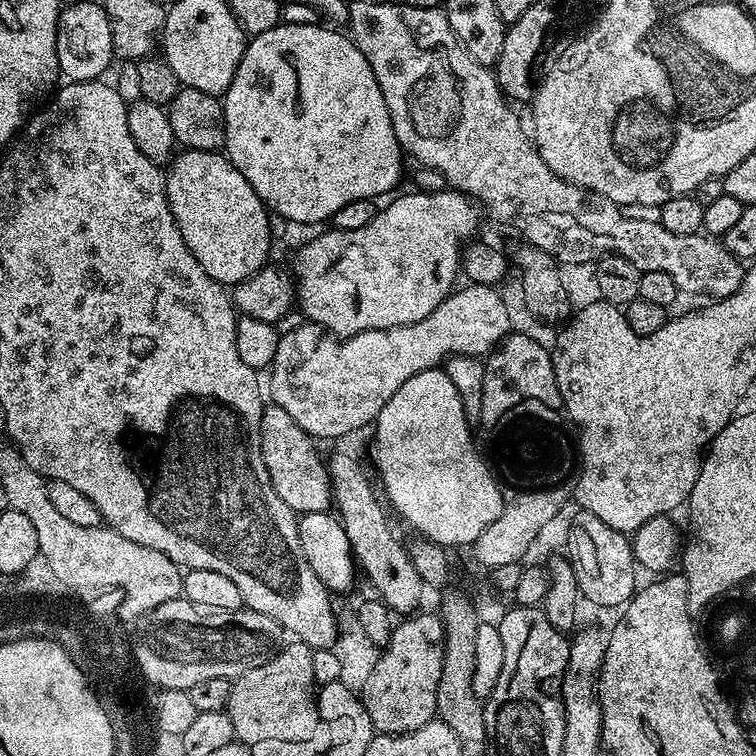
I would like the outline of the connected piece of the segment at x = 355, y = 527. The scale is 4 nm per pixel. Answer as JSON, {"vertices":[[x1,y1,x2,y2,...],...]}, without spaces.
{"vertices":[[336,452,332,457,329,455,326,463,332,483,332,504,341,526,346,530,346,538,359,571,368,575,365,576,367,583,379,589,381,600,393,613,415,613,421,607,420,599,426,593,425,582,418,570,414,570,408,548,400,545,399,538,392,533,392,524,376,501,376,494,363,466,348,452]]}

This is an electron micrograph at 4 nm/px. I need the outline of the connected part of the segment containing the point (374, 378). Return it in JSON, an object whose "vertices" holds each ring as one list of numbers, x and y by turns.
{"vertices":[[474,283,455,289,421,322,404,327,362,331,357,335,338,339,319,324,302,322,294,330,279,335,275,358,270,366,272,374,268,396,271,403,285,410,313,439,340,438,367,423,373,423,382,406,414,373,439,367,450,356,483,357,497,347,510,331,503,293,493,285]]}

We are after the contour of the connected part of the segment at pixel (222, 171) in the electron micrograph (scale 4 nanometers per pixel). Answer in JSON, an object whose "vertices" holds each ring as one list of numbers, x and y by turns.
{"vertices":[[181,151,167,165,164,189,174,222,178,222,178,230,182,230,184,245,202,262,202,270,206,270,210,278,225,286,235,286,269,263,270,213,262,198,254,194,254,186,242,178,223,151]]}

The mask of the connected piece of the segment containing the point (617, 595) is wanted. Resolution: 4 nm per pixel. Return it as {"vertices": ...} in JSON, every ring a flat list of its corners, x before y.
{"vertices":[[577,511,575,515,568,525,567,547,572,548,570,559,583,599,602,608,625,607,638,588,638,563,632,552,632,540,625,533,614,530,614,526,606,526,602,518,594,518,594,514]]}

